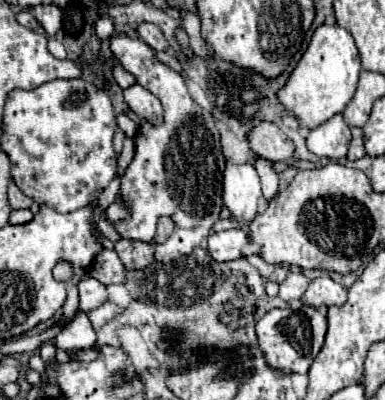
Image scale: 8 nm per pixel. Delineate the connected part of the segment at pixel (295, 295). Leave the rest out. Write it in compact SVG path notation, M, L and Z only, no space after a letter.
M292 272L282 284L280 284L280 298L286 300L288 304L294 304L296 300L302 298L302 294L306 292L308 288L308 278L302 274L302 272Z

